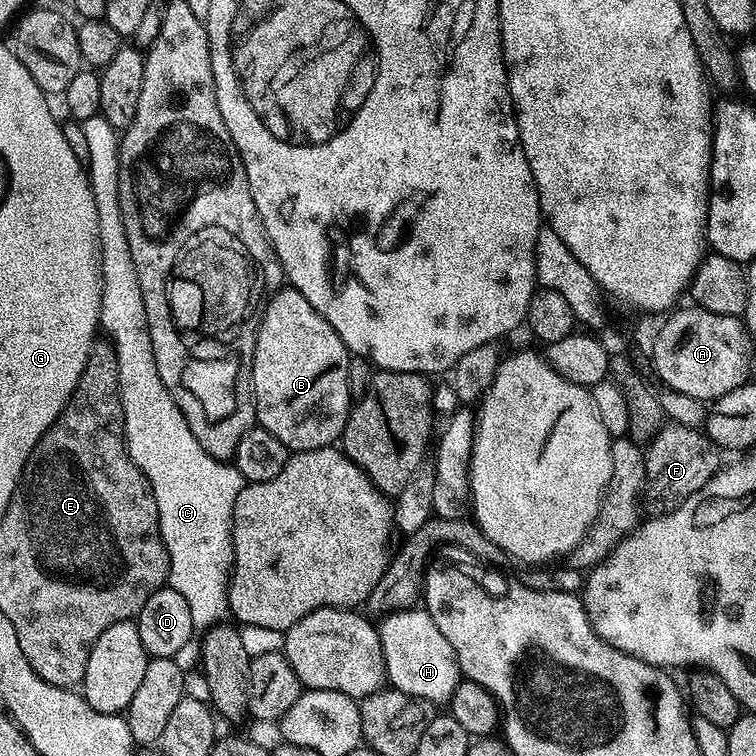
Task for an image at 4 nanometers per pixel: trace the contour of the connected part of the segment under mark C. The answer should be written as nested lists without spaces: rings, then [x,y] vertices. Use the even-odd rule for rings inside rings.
[[[97,114],[82,121],[82,134],[86,134],[86,146],[90,149],[90,162],[86,165],[86,171],[88,173],[88,181],[92,187],[92,193],[94,194],[94,210],[98,210],[100,285],[102,286],[100,328],[103,331],[108,331],[105,332],[107,339],[111,340],[118,354],[118,382],[120,383],[120,397],[122,398],[122,410],[124,411],[124,439],[128,441],[130,458],[136,463],[138,470],[142,470],[142,474],[146,474],[146,478],[152,487],[154,502],[158,502],[160,533],[170,558],[168,584],[174,590],[178,590],[178,594],[182,594],[182,598],[186,598],[186,606],[190,606],[190,618],[192,619],[193,629],[207,630],[213,625],[221,623],[230,612],[228,608],[228,582],[232,575],[232,515],[234,514],[234,502],[241,490],[244,489],[246,481],[244,481],[242,474],[236,469],[235,463],[215,460],[206,450],[202,450],[202,446],[198,446],[198,438],[194,438],[194,434],[190,434],[190,426],[186,422],[182,410],[178,410],[170,390],[166,390],[166,386],[158,374],[158,366],[154,362],[154,346],[150,342],[150,330],[146,322],[146,302],[142,302],[142,286],[138,286],[138,270],[134,270],[134,258],[130,254],[130,242],[126,242],[126,226],[122,222],[122,206],[120,205],[120,191],[118,190],[118,182],[120,181],[120,136],[118,135],[118,129],[110,126],[110,122],[106,122],[104,116]]]

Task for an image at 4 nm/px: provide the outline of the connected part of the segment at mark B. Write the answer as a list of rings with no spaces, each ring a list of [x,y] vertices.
[[[283,287],[269,295],[260,315],[260,328],[256,331],[252,355],[252,399],[256,402],[256,418],[259,427],[270,430],[278,442],[286,445],[289,453],[327,448],[343,437],[354,400],[348,390],[350,353],[342,338],[338,338],[334,326],[306,302],[299,290]]]

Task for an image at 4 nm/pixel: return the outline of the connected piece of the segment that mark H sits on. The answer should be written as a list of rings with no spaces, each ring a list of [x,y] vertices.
[[[422,608],[408,609],[402,612],[389,613],[379,625],[380,641],[382,642],[384,665],[387,681],[391,687],[402,693],[408,693],[412,697],[421,697],[431,704],[449,703],[462,680],[462,673],[457,666],[456,655],[450,642],[446,641],[434,620],[428,612]]]

